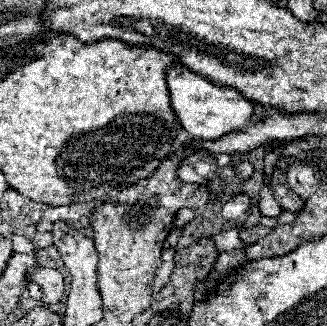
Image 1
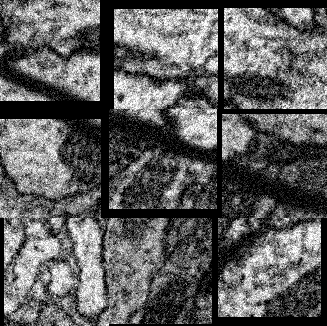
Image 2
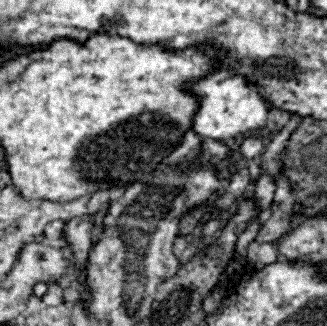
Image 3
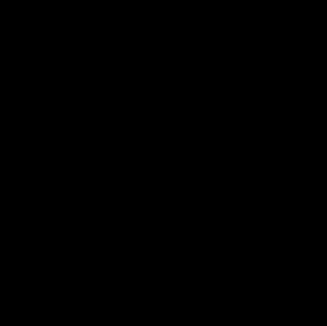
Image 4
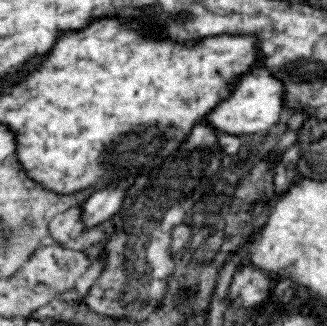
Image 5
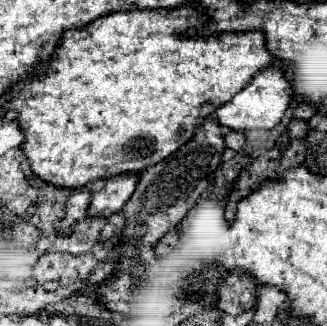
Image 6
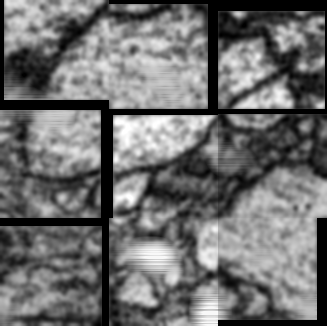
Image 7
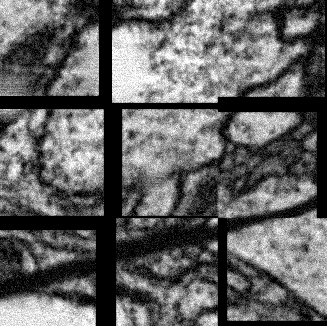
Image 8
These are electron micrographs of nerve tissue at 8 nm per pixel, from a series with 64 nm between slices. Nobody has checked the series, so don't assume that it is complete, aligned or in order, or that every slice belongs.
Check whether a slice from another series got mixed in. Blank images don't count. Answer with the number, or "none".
none

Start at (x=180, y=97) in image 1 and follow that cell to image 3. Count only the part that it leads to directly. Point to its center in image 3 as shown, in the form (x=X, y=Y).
(x=230, y=105)

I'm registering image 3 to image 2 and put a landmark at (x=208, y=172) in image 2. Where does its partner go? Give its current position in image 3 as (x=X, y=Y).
(x=201, y=200)

